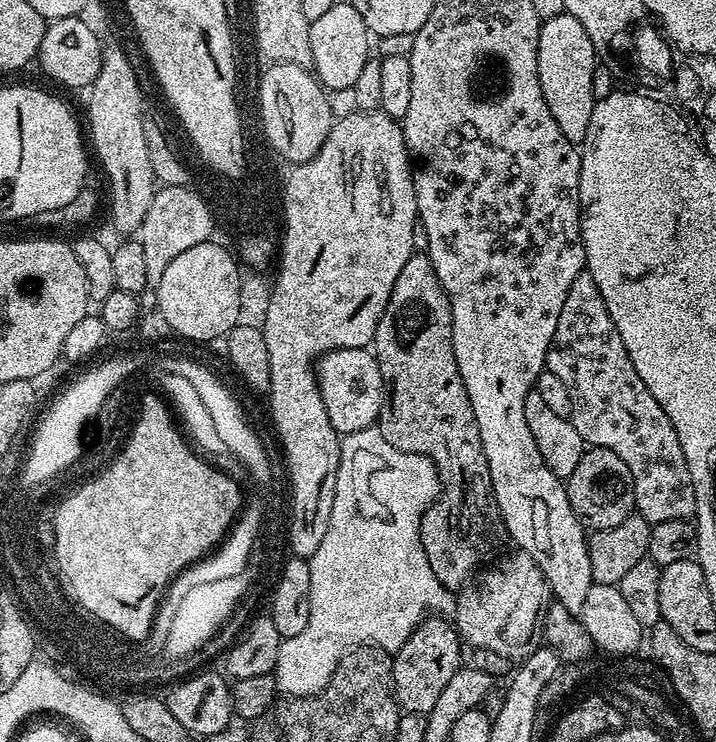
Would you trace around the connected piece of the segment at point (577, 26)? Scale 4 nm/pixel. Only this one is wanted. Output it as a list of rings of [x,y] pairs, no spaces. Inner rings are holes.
[[[569,12],[558,18],[543,21],[538,38],[538,82],[542,86],[542,98],[558,122],[558,130],[572,144],[583,145],[586,130],[590,130],[590,114],[597,100],[594,98],[594,70],[598,67],[596,51],[590,42],[590,34]]]

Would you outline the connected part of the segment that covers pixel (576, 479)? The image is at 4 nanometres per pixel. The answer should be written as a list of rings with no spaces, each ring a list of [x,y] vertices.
[[[589,447],[566,481],[568,501],[585,529],[597,532],[610,530],[610,526],[618,526],[627,516],[633,515],[636,507],[634,486],[630,470],[626,470],[626,462],[614,454],[614,450]]]

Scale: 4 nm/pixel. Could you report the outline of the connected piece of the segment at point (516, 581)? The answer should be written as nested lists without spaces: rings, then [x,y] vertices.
[[[522,551],[513,553],[470,580],[454,604],[454,626],[461,639],[474,649],[490,650],[505,660],[518,660],[527,653],[550,592],[536,561]]]

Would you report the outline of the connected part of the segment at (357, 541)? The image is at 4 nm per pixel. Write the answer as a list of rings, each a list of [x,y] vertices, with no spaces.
[[[373,426],[371,428],[367,428],[366,430],[358,430],[357,432],[349,432],[347,435],[343,437],[340,441],[340,461],[338,462],[338,478],[336,479],[336,485],[334,486],[334,510],[330,510],[330,526],[326,530],[326,538],[322,538],[322,546],[318,546],[318,550],[314,550],[314,554],[312,555],[312,559],[308,561],[308,569],[310,570],[310,598],[308,601],[310,602],[310,618],[306,622],[306,630],[302,630],[302,634],[294,634],[294,638],[283,638],[280,641],[280,649],[278,650],[278,662],[276,663],[275,670],[275,678],[276,678],[276,686],[277,689],[281,693],[285,692],[285,697],[295,698],[297,696],[313,696],[316,692],[320,692],[325,686],[326,682],[330,682],[330,678],[334,674],[334,670],[338,666],[338,662],[343,658],[344,653],[355,649],[357,646],[368,646],[374,648],[381,648],[382,651],[394,654],[398,651],[399,648],[404,645],[406,642],[406,638],[410,638],[410,634],[412,631],[420,625],[420,623],[425,619],[426,614],[431,613],[433,610],[440,610],[436,608],[444,608],[453,603],[454,596],[449,589],[442,587],[442,585],[438,582],[438,578],[434,578],[434,570],[430,570],[430,562],[426,558],[426,550],[422,546],[422,542],[420,541],[420,517],[424,515],[425,510],[428,508],[429,504],[435,502],[437,496],[441,495],[442,489],[440,486],[440,475],[438,474],[438,470],[434,466],[434,462],[430,458],[426,458],[422,454],[418,454],[417,452],[407,452],[406,450],[398,450],[394,446],[390,446],[390,442],[386,442],[386,438],[382,438],[382,434],[380,433],[379,427]]]

